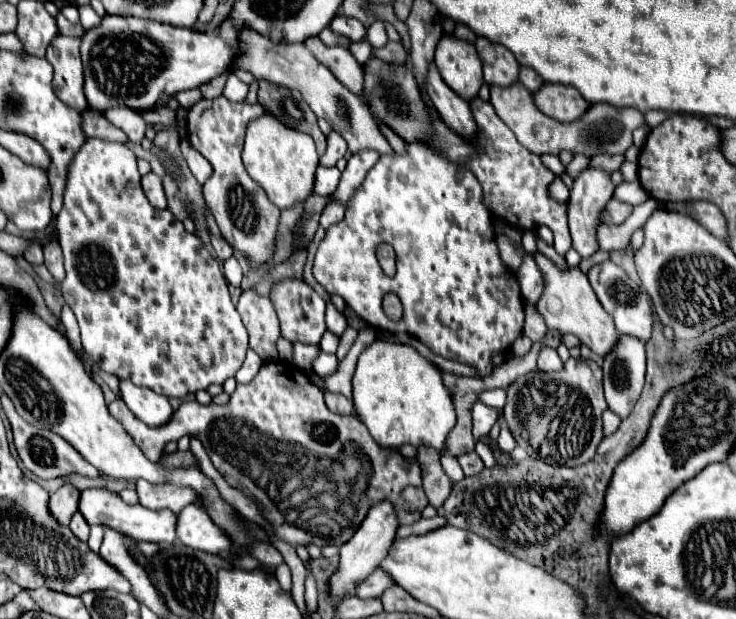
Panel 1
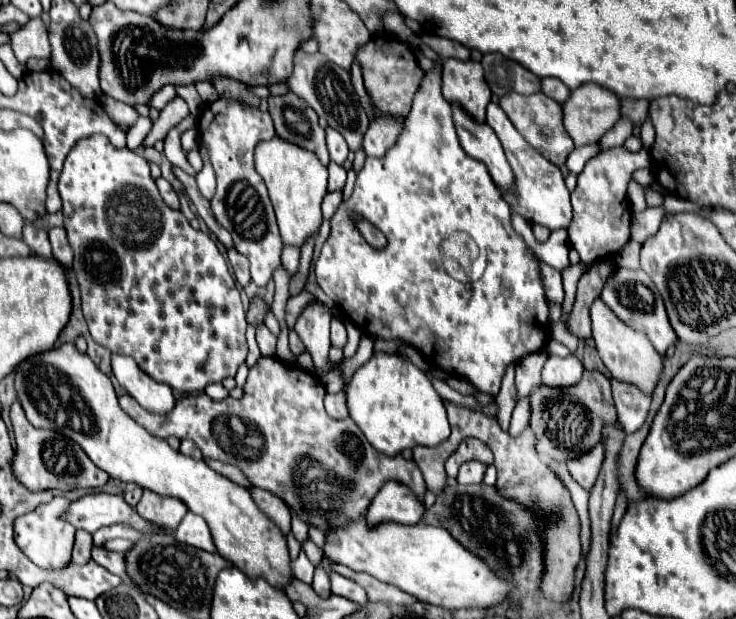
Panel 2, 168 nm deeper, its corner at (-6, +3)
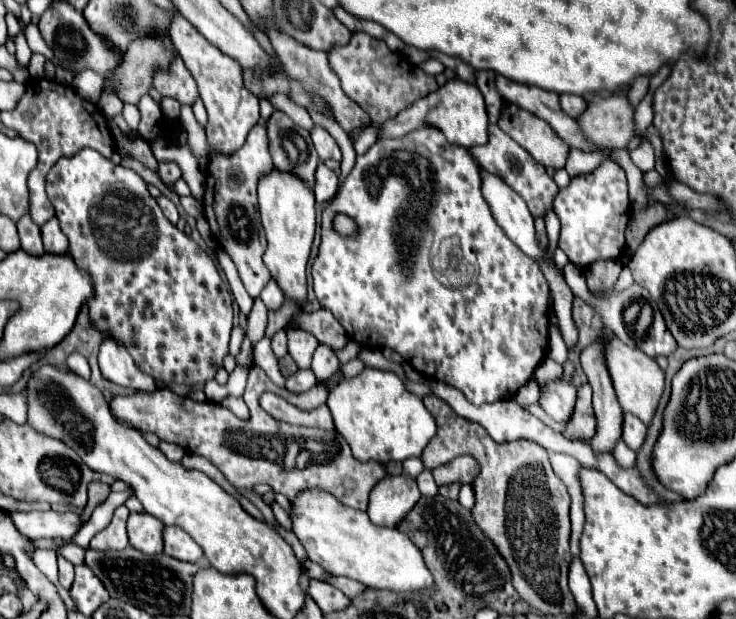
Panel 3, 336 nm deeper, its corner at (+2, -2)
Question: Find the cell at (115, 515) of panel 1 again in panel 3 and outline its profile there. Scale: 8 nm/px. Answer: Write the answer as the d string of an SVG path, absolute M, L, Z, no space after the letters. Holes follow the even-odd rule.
M14 512L10 514L14 520L14 526L38 540L38 538L62 538L62 540L72 540L72 536L84 526L82 516L76 512Z

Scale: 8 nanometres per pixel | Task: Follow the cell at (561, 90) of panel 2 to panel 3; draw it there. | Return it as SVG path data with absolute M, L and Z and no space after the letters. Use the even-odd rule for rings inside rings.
M560 94L560 106L572 118L576 118L580 112L584 112L586 104L588 104L588 98L580 98L576 94Z

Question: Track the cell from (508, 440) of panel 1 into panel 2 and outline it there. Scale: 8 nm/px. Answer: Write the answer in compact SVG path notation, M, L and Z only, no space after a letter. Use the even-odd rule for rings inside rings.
M522 397L522 399L518 399L516 409L512 413L512 421L510 421L508 433L510 435L518 435L526 427L528 427L528 397Z

